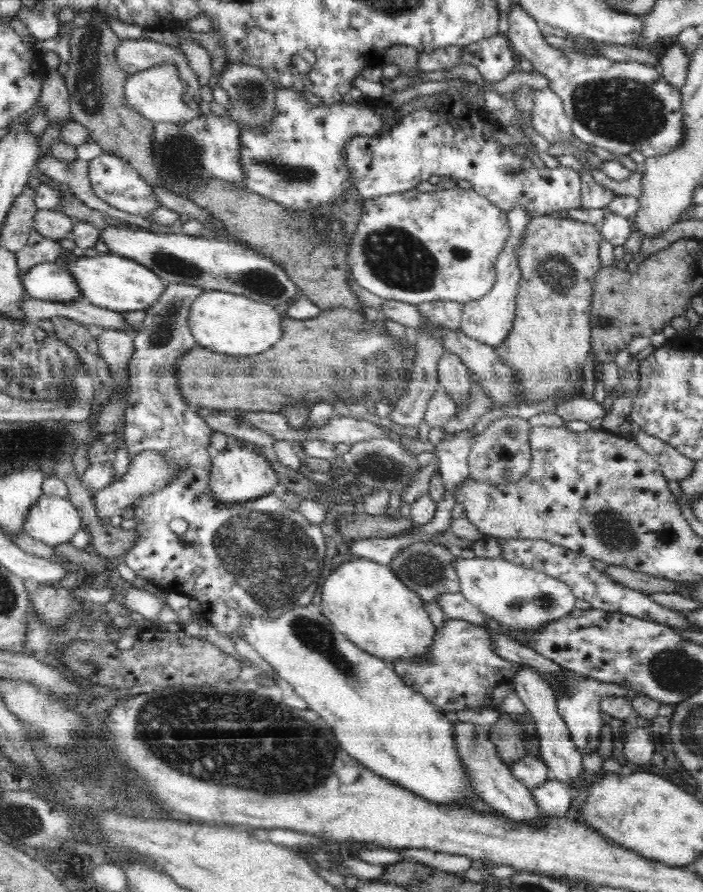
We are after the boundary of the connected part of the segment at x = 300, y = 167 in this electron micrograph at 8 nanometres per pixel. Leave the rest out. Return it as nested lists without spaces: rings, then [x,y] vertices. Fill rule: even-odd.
[[[282,87],[277,90],[276,107],[276,117],[272,125],[265,126],[264,132],[258,133],[256,129],[246,129],[246,125],[239,125],[242,171],[246,172],[246,187],[249,191],[270,198],[296,214],[309,213],[318,206],[329,205],[351,188],[350,168],[345,156],[350,140],[354,137],[380,136],[384,130],[384,117],[389,114],[384,108],[370,109],[364,103],[318,105],[294,89]]]

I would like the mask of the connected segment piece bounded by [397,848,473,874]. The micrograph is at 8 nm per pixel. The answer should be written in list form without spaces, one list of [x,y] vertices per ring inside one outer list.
[[[405,848],[397,851],[408,861],[420,862],[448,873],[461,873],[472,866],[472,859],[467,856],[436,852],[429,848]]]

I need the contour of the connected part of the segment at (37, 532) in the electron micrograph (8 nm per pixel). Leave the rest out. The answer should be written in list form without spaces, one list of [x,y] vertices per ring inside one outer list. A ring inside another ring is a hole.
[[[42,493],[37,504],[29,510],[26,517],[24,530],[35,539],[46,543],[48,546],[66,546],[66,542],[74,542],[74,534],[82,530],[82,517],[78,509],[67,498],[48,496]]]

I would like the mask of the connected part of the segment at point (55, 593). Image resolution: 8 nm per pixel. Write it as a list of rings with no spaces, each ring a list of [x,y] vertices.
[[[49,584],[40,588],[36,594],[32,594],[34,598],[34,606],[42,618],[42,622],[50,622],[54,628],[58,628],[60,624],[64,624],[68,620],[68,616],[78,610],[80,604],[72,602],[72,592],[70,590],[60,588],[48,588]]]

